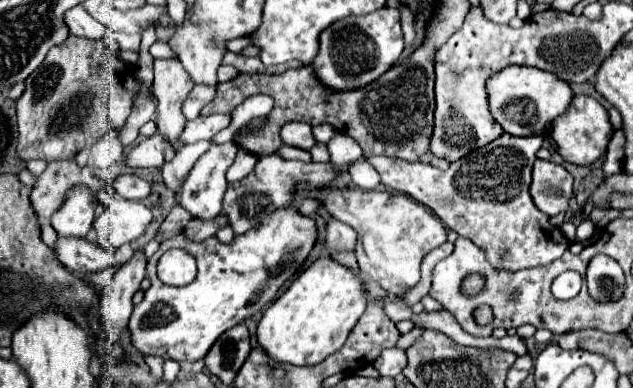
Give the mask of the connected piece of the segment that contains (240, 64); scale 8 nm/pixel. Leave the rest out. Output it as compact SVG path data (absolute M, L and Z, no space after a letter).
M227 53L223 63L237 67L239 73L259 73L259 71L261 73L283 73L287 69L297 69L297 67L303 65L301 61L287 61L283 65L275 65L275 67L271 65L271 67L267 67L267 65L259 63L259 59L255 59L255 57L243 57L243 55L237 55L237 53Z

